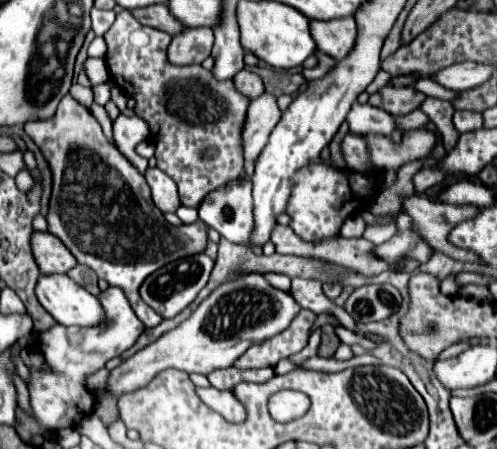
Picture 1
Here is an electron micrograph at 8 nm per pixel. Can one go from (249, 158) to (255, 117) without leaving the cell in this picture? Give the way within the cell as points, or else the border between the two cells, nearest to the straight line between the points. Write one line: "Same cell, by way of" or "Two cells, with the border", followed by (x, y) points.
Same cell, by way of (248, 141)

